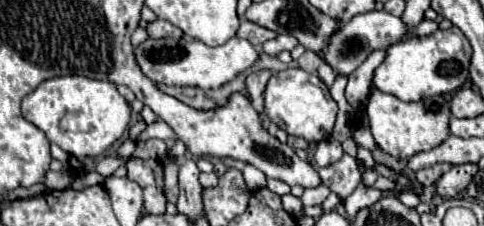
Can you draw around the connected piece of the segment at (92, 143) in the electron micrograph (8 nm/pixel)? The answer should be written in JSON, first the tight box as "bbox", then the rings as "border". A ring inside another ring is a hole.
{"bbox":[21,75,129,157],"border":[[[79,75],[55,77],[43,81],[21,103],[23,117],[39,127],[51,143],[57,143],[73,157],[97,157],[103,155],[129,125],[129,103],[119,95],[117,87],[109,81],[97,81]]]}

